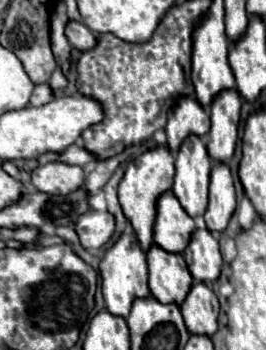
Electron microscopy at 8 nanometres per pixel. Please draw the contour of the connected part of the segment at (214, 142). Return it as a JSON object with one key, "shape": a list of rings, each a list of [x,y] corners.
{"shape":[[[221,91],[211,103],[211,129],[205,135],[205,145],[215,163],[225,163],[233,157],[239,133],[241,97],[237,91]]]}

